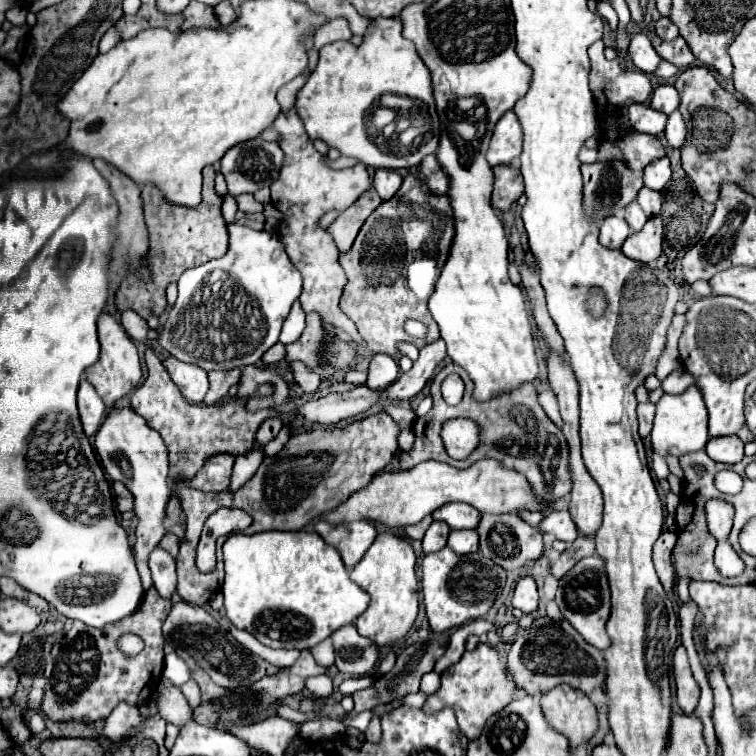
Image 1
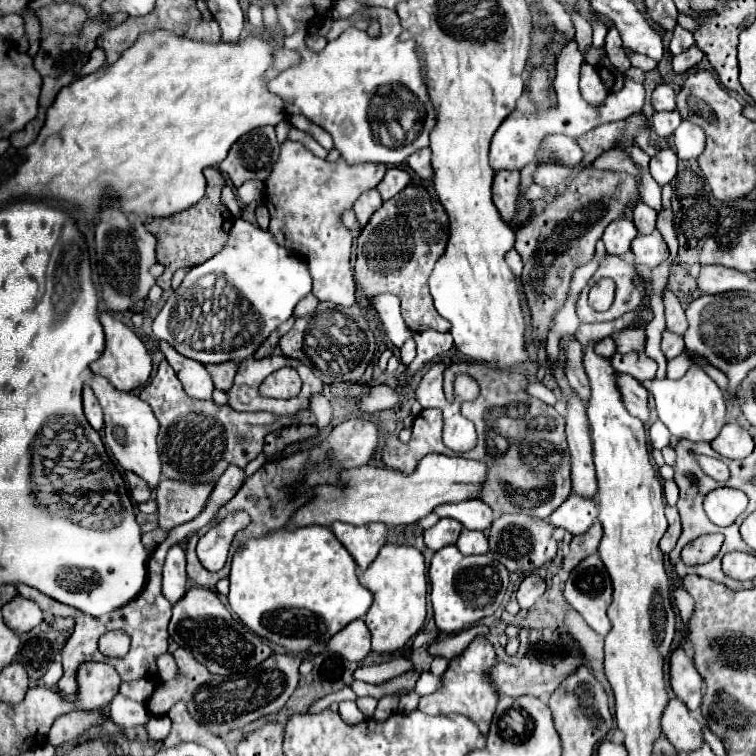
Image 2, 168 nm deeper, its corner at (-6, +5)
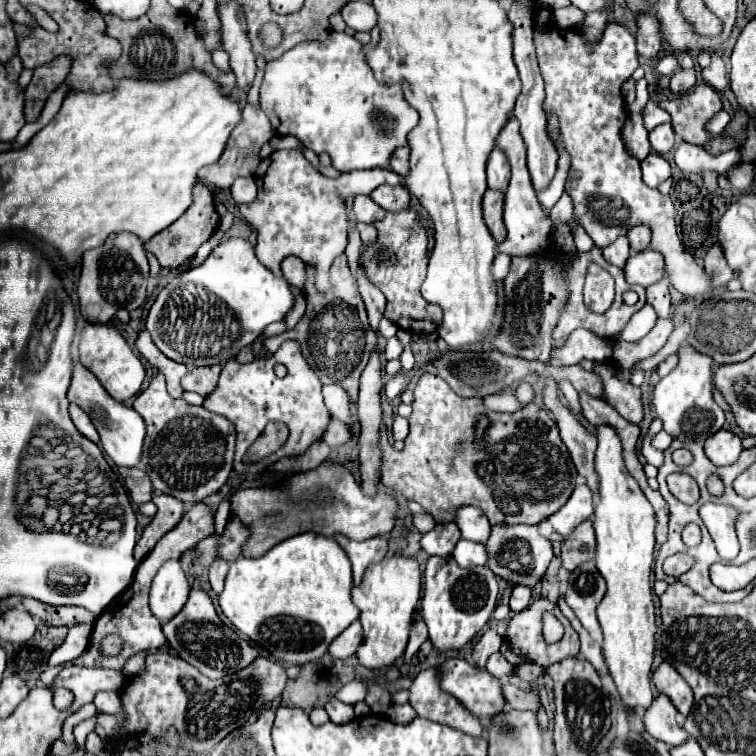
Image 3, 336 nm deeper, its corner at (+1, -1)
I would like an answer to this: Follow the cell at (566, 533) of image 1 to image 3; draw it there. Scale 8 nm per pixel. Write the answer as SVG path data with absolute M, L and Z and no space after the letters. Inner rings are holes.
M580 485L574 489L568 503L560 511L550 515L548 521L556 533L560 533L562 537L568 537L582 521L592 517L592 511L594 511L592 491L586 485Z

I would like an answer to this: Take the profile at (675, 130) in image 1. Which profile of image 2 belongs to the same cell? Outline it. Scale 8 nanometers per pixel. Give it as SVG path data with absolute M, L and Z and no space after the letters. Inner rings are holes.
M683 121L673 135L679 159L697 159L705 151L705 133L701 127Z

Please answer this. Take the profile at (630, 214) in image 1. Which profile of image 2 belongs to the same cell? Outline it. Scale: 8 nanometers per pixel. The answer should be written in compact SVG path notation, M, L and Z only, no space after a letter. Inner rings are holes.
M639 203L635 207L635 211L633 211L633 223L639 229L639 233L643 233L643 235L651 233L655 229L655 221L657 221L657 211L655 209L651 209L645 203Z

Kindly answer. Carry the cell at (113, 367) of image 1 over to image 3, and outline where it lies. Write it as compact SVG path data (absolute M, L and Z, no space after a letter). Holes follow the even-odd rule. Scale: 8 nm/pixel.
M90 323L84 327L82 339L80 339L80 363L98 377L102 387L116 401L126 401L132 395L136 395L140 391L140 385L144 381L144 375L146 375L144 365L134 355L134 351L128 347L126 339L114 327L108 327L108 325Z

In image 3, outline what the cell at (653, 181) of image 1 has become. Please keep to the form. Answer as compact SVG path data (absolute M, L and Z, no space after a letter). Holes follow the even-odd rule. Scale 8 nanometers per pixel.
M650 153L644 161L642 161L642 177L644 183L648 187L658 187L660 183L664 183L670 177L670 163L668 159L664 159L658 153Z

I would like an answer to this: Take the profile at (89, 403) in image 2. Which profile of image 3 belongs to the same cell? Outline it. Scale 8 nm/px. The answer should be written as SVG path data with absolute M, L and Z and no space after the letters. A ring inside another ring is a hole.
M70 403L70 417L72 417L76 429L78 429L84 437L88 437L90 441L98 443L98 431L94 429L90 417L88 417L88 415L86 415L86 413L76 405L76 403Z

